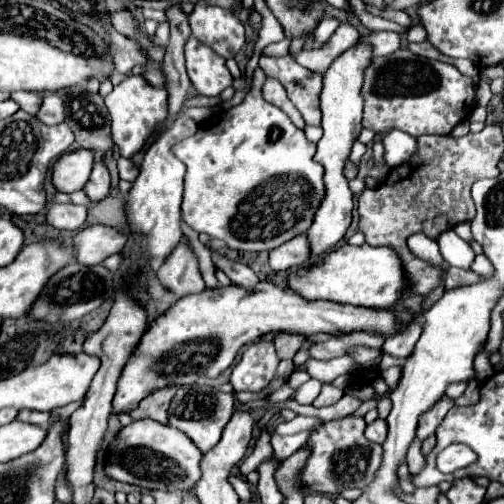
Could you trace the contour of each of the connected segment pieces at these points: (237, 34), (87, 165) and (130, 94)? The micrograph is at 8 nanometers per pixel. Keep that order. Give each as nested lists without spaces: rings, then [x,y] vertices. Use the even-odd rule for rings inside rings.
[[[197,4],[189,14],[189,24],[193,36],[223,58],[233,58],[245,44],[245,28],[227,8]]]
[[[75,150],[63,154],[53,166],[53,186],[59,192],[77,192],[83,190],[91,176],[93,168],[93,152],[91,150]]]
[[[127,76],[121,84],[117,84],[107,96],[107,110],[111,114],[111,132],[113,140],[125,158],[133,158],[145,146],[155,128],[163,126],[169,118],[167,108],[167,90],[151,88],[143,76]]]

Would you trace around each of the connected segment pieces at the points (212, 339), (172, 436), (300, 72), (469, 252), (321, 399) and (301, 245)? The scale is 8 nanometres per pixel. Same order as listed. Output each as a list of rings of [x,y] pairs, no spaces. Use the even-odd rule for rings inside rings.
[[[259,282],[253,290],[239,288],[237,284],[231,286],[219,286],[215,290],[203,290],[199,294],[187,296],[177,300],[163,316],[159,316],[143,334],[137,350],[129,358],[127,366],[123,368],[123,374],[117,384],[117,394],[113,398],[113,414],[131,412],[139,406],[139,402],[149,396],[151,392],[163,388],[163,386],[189,386],[195,384],[199,378],[215,378],[225,368],[231,366],[237,352],[243,344],[253,342],[255,338],[263,334],[301,334],[305,338],[315,334],[351,334],[351,332],[375,332],[383,338],[391,336],[391,332],[397,332],[401,328],[401,322],[395,318],[391,310],[379,310],[379,308],[363,308],[353,304],[339,304],[339,302],[327,302],[327,300],[303,300],[295,292],[287,292],[273,282]]]
[[[139,420],[129,426],[125,426],[119,436],[115,438],[111,450],[109,450],[109,464],[105,468],[107,476],[127,482],[127,484],[137,484],[145,490],[167,490],[167,492],[189,492],[195,488],[199,482],[199,460],[203,454],[195,446],[187,434],[159,424],[155,420]]]
[[[289,54],[283,58],[263,56],[261,68],[269,78],[275,78],[283,84],[289,94],[289,100],[301,112],[307,124],[319,126],[321,110],[319,110],[319,92],[321,92],[321,76],[299,66],[295,58]]]
[[[453,230],[449,232],[443,232],[439,238],[437,238],[437,244],[439,244],[439,250],[441,250],[441,256],[443,260],[449,264],[449,266],[457,266],[457,268],[471,268],[471,262],[475,260],[475,252],[473,248],[461,240]]]
[[[323,384],[323,390],[321,390],[321,394],[313,400],[313,406],[315,406],[315,408],[331,406],[331,404],[335,404],[341,396],[343,396],[343,390],[339,390],[339,388],[331,386],[331,384]]]
[[[299,234],[287,244],[269,252],[269,266],[273,272],[287,272],[289,268],[301,266],[307,260],[309,260],[309,244],[305,234]]]

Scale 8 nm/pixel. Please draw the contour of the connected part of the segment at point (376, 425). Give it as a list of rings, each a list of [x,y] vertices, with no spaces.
[[[377,418],[375,422],[367,424],[365,438],[371,440],[371,442],[375,442],[375,444],[383,444],[385,438],[387,438],[387,422],[381,420],[381,418]]]

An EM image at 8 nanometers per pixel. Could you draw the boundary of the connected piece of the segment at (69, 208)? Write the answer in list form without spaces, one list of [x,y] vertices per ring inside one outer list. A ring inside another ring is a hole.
[[[53,204],[47,212],[47,222],[57,230],[77,230],[87,220],[87,206],[69,204]]]

